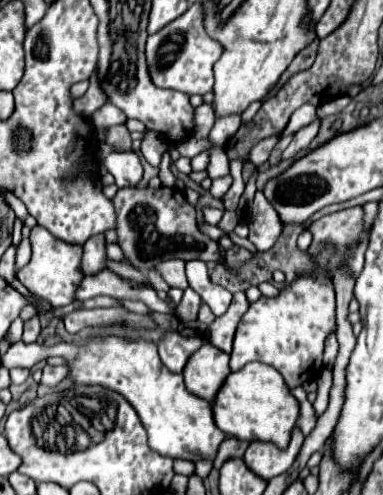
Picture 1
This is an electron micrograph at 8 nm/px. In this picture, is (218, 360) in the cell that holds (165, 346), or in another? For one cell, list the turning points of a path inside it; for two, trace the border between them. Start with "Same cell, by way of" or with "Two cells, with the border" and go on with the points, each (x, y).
Two cells, with the border (182, 373), (187, 360), (189, 360), (189, 356), (208, 341)

